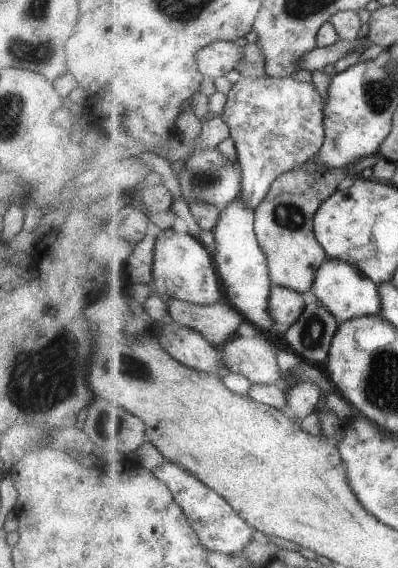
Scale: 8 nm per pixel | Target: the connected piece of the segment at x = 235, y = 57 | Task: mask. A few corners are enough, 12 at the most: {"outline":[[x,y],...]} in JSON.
{"outline":[[213,42],[197,52],[199,70],[217,78],[233,72],[243,47]]}

